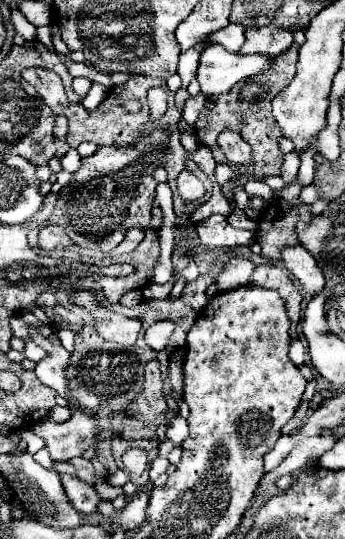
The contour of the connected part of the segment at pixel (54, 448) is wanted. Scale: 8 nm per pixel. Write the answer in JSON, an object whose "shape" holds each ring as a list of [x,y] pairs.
{"shape":[[[73,408],[73,416],[67,422],[55,424],[45,418],[37,422],[33,430],[37,436],[45,438],[47,450],[53,460],[67,462],[69,458],[81,456],[87,448],[93,446],[97,422],[95,418],[87,418],[83,412]]]}

